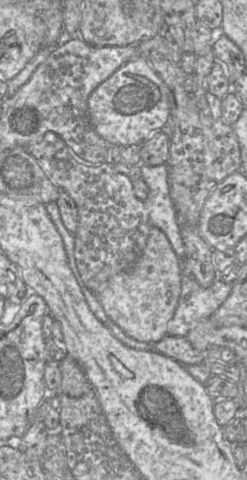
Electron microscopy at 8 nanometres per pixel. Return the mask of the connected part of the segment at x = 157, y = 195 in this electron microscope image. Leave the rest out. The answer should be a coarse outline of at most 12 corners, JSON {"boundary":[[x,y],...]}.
{"boundary":[[141,164],[151,227],[185,257],[166,164]]}

